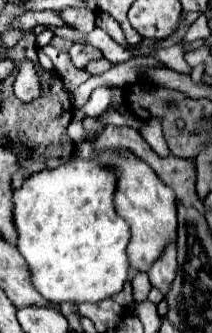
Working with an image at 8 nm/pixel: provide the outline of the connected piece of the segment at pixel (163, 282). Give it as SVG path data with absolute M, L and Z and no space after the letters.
M170 241L162 253L162 257L150 267L148 277L154 287L158 287L162 293L170 289L170 283L174 281L174 271L176 271L176 243Z

